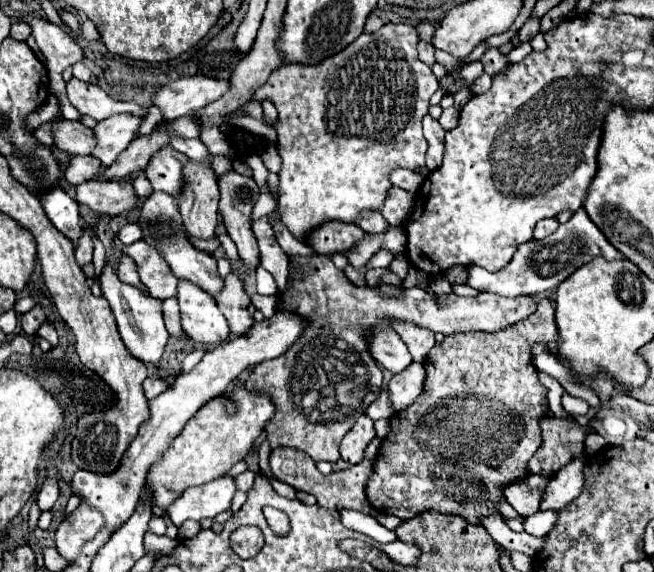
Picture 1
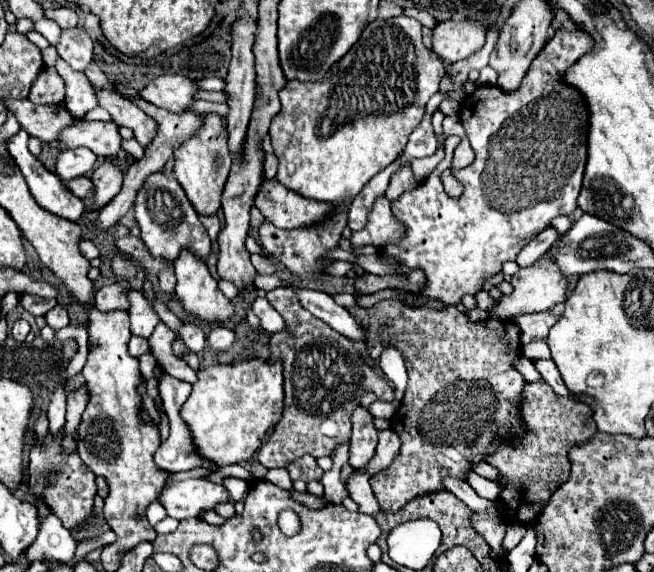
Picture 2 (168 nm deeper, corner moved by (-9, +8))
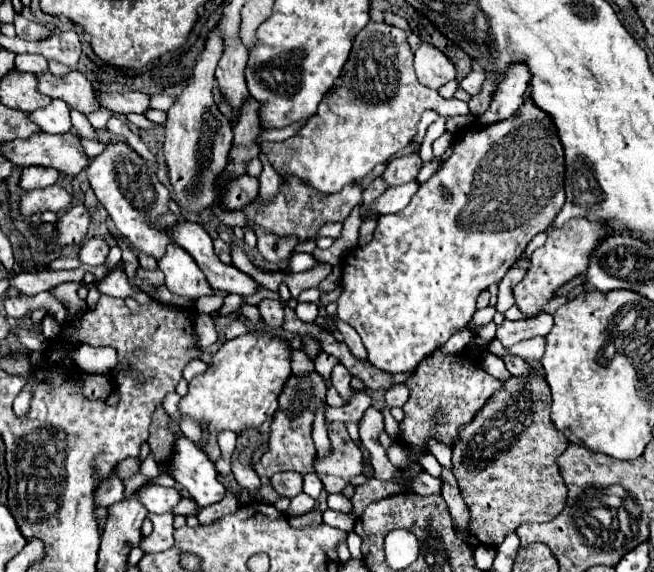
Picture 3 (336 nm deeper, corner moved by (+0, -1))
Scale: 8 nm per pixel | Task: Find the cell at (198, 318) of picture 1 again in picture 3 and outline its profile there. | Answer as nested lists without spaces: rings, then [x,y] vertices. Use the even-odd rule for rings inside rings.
[[[177,244],[167,246],[165,256],[157,260],[157,266],[165,274],[165,286],[175,294],[187,298],[221,294],[209,288],[209,282],[205,280],[205,274],[197,266],[197,262],[183,248],[177,248]]]

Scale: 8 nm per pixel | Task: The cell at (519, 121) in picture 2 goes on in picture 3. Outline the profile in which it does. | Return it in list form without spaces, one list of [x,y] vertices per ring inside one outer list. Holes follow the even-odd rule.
[[[525,98],[525,104],[521,106],[521,110],[517,112],[517,116],[491,124],[487,128],[477,128],[471,126],[471,130],[463,130],[461,138],[457,140],[451,158],[441,166],[441,170],[431,176],[427,182],[423,182],[419,186],[419,190],[413,194],[411,202],[397,214],[387,214],[387,216],[379,216],[379,224],[377,230],[373,234],[373,240],[361,248],[351,250],[343,264],[343,280],[341,280],[341,296],[337,300],[337,318],[341,318],[343,322],[351,324],[357,334],[361,336],[367,352],[369,352],[369,362],[385,372],[397,374],[397,372],[411,372],[417,368],[417,364],[427,358],[429,354],[435,352],[435,348],[443,346],[455,332],[459,332],[461,328],[467,326],[467,322],[473,318],[475,314],[475,300],[477,296],[489,286],[489,284],[497,284],[501,282],[501,278],[505,276],[507,268],[513,266],[519,260],[519,254],[525,250],[525,246],[529,244],[529,240],[539,234],[545,232],[549,228],[549,224],[555,220],[555,216],[559,214],[561,206],[565,204],[565,190],[563,190],[563,174],[565,174],[565,158],[563,158],[563,146],[557,138],[555,126],[551,122],[551,118],[539,110],[529,98]]]

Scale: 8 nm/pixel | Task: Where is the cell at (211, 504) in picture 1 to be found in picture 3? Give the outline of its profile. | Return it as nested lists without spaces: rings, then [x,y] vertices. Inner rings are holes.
[[[147,484],[137,492],[137,498],[141,504],[153,512],[153,514],[165,514],[171,512],[175,504],[179,504],[181,494],[175,488],[165,488],[159,484]]]

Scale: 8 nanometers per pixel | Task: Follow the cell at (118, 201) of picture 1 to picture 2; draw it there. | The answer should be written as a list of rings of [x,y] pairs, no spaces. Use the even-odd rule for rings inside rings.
[[[76,177],[72,181],[66,181],[66,187],[80,199],[88,199],[94,195],[94,183],[90,177]]]

